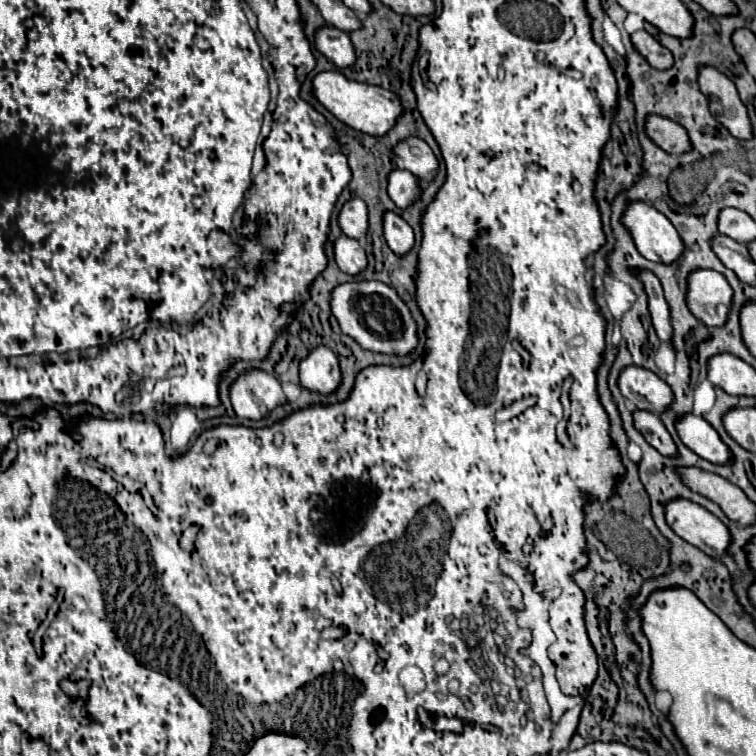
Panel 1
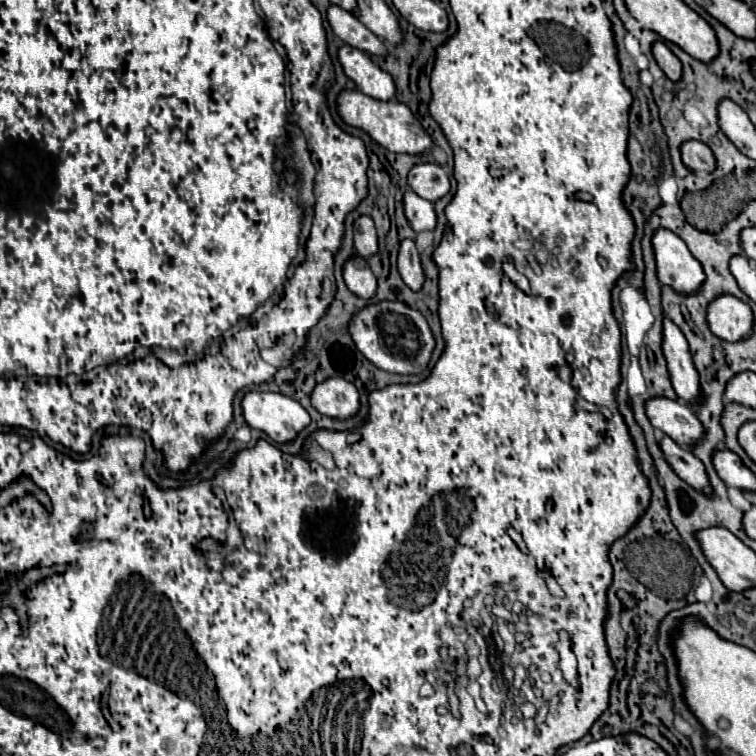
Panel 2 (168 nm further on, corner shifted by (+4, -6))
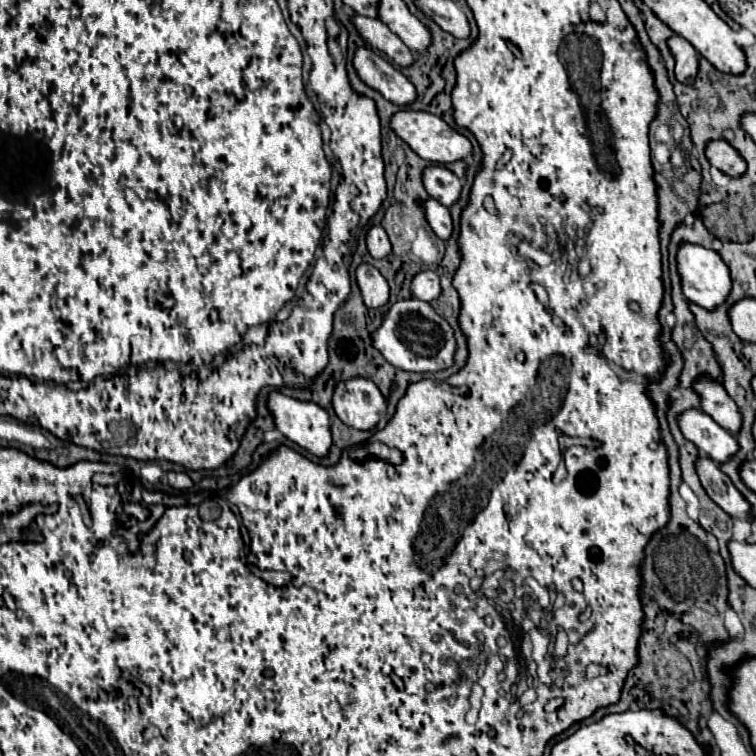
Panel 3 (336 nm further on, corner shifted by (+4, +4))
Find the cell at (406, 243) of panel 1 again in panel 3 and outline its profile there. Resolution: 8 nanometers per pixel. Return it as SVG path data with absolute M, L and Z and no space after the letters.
M425 270L417 274L411 282L411 292L417 300L425 300L425 302L437 300L437 296L441 296L441 284L439 284L437 272Z

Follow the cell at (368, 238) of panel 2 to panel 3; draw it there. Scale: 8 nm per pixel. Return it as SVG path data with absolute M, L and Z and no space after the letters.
M373 226L367 234L367 250L373 258L385 258L391 254L391 242L381 226Z

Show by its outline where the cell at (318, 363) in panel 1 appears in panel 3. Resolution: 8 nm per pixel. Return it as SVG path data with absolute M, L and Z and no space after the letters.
M353 378L337 384L333 408L347 426L357 430L373 430L387 412L387 400L373 380Z

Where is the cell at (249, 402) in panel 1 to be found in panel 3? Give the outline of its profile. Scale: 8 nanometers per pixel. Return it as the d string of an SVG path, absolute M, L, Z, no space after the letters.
M271 392L269 408L273 412L277 430L285 434L285 438L319 458L325 458L329 454L333 444L331 420L321 406Z

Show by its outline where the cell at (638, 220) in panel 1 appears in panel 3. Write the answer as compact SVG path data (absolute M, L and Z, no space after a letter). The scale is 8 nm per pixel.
M683 244L677 254L677 266L679 266L679 274L681 274L683 294L687 300L691 300L693 304L697 304L705 310L715 310L717 306L721 306L727 300L727 296L731 292L731 276L729 276L727 264L715 250L695 246L695 244Z

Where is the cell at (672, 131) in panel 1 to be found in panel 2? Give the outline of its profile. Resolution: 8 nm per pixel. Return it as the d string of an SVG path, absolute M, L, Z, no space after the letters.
M689 140L681 144L681 160L691 170L711 172L715 168L713 152L703 142L697 142L697 140Z

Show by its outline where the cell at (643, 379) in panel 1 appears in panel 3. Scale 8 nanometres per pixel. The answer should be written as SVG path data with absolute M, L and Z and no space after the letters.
M687 410L679 416L681 432L715 464L729 462L739 452L739 442L733 434L723 430L715 420L701 410Z

